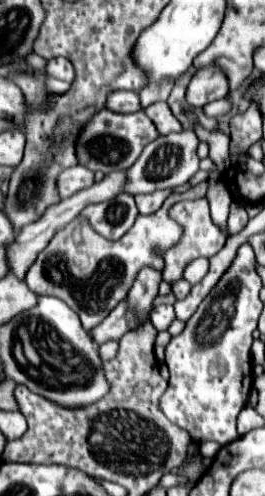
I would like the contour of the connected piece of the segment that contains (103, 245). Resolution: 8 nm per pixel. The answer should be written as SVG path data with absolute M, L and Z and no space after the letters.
M201 182L189 192L181 194L171 194L163 206L149 214L149 216L139 216L129 228L129 232L113 242L105 240L97 232L89 228L89 224L81 218L75 218L69 226L59 230L55 238L49 242L49 246L39 254L35 264L29 268L25 282L35 294L45 294L45 296L55 296L63 300L77 316L81 318L81 324L85 330L91 330L97 326L121 300L125 300L137 272L145 266L163 270L163 260L155 252L155 248L169 248L173 246L179 236L181 236L181 226L175 224L171 218L167 218L167 208L171 208L179 200L197 200L203 198L207 192L207 182Z

